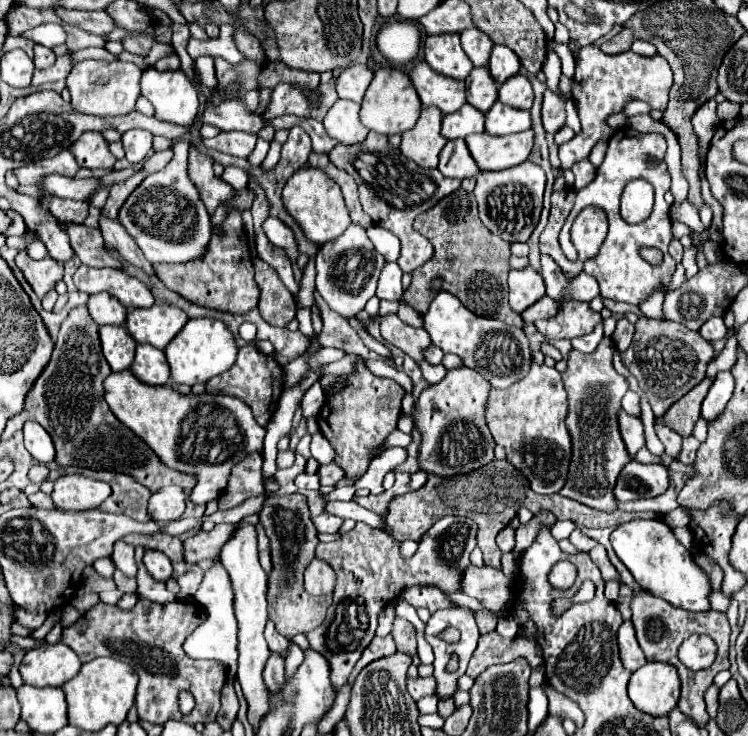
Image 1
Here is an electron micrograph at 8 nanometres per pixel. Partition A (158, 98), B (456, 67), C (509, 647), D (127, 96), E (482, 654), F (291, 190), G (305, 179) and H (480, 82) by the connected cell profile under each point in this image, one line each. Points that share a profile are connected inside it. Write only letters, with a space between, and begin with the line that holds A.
A
B
C E
D
F G
H

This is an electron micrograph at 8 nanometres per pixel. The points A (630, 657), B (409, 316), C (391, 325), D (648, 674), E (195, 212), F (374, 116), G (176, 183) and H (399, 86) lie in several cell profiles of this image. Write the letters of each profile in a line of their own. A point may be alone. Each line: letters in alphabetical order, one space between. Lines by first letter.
A
B
C
D
E G
F H

